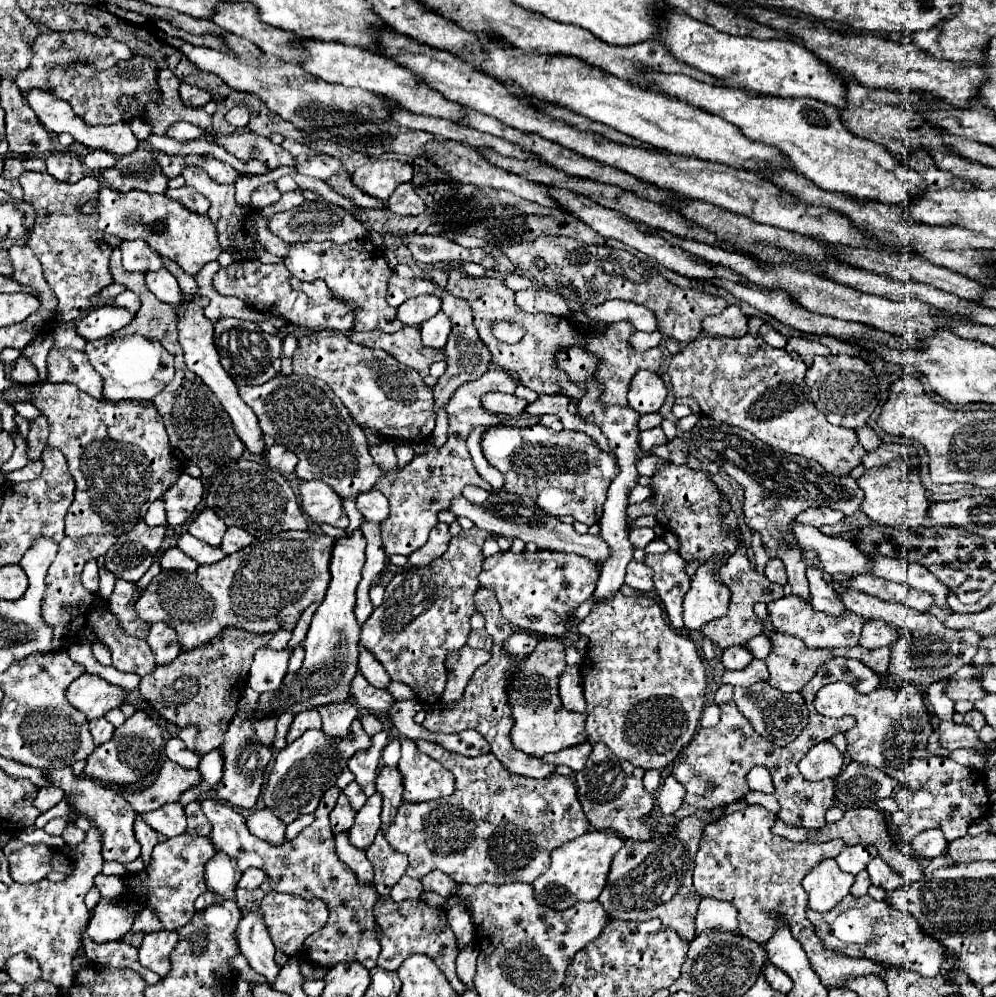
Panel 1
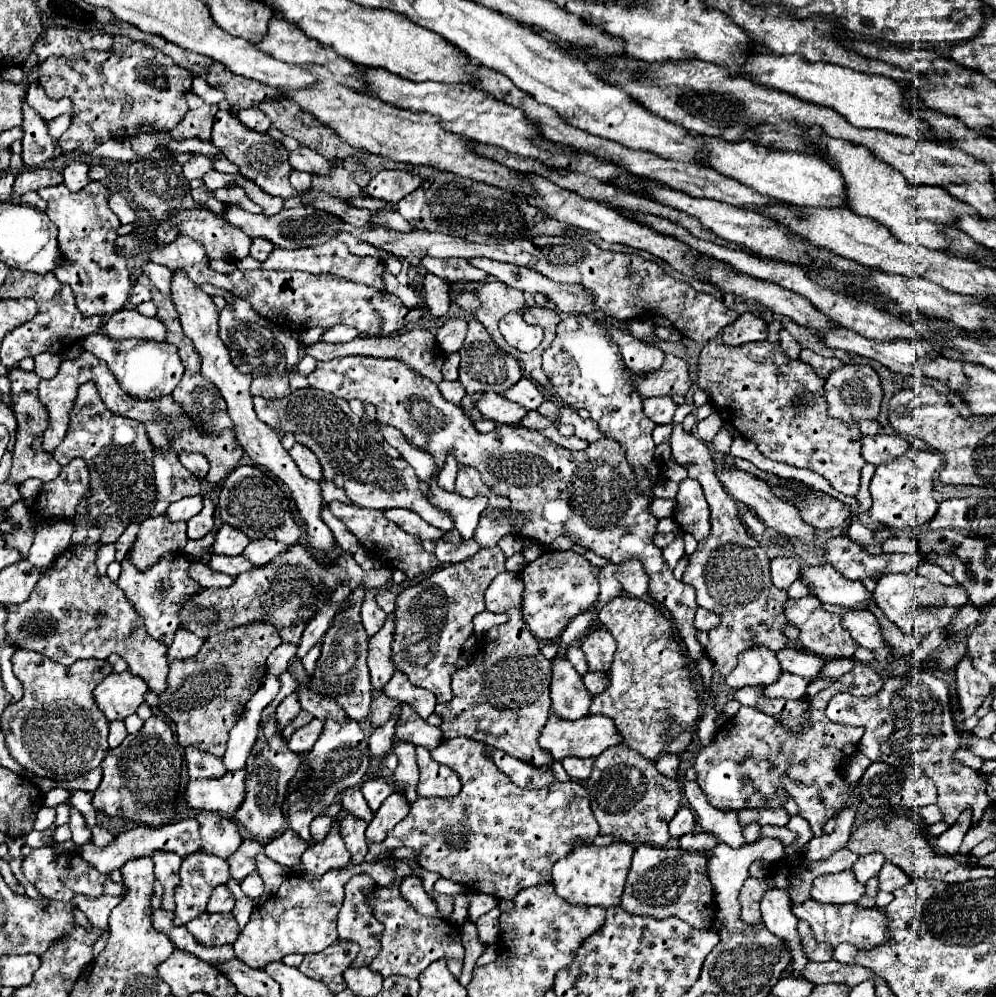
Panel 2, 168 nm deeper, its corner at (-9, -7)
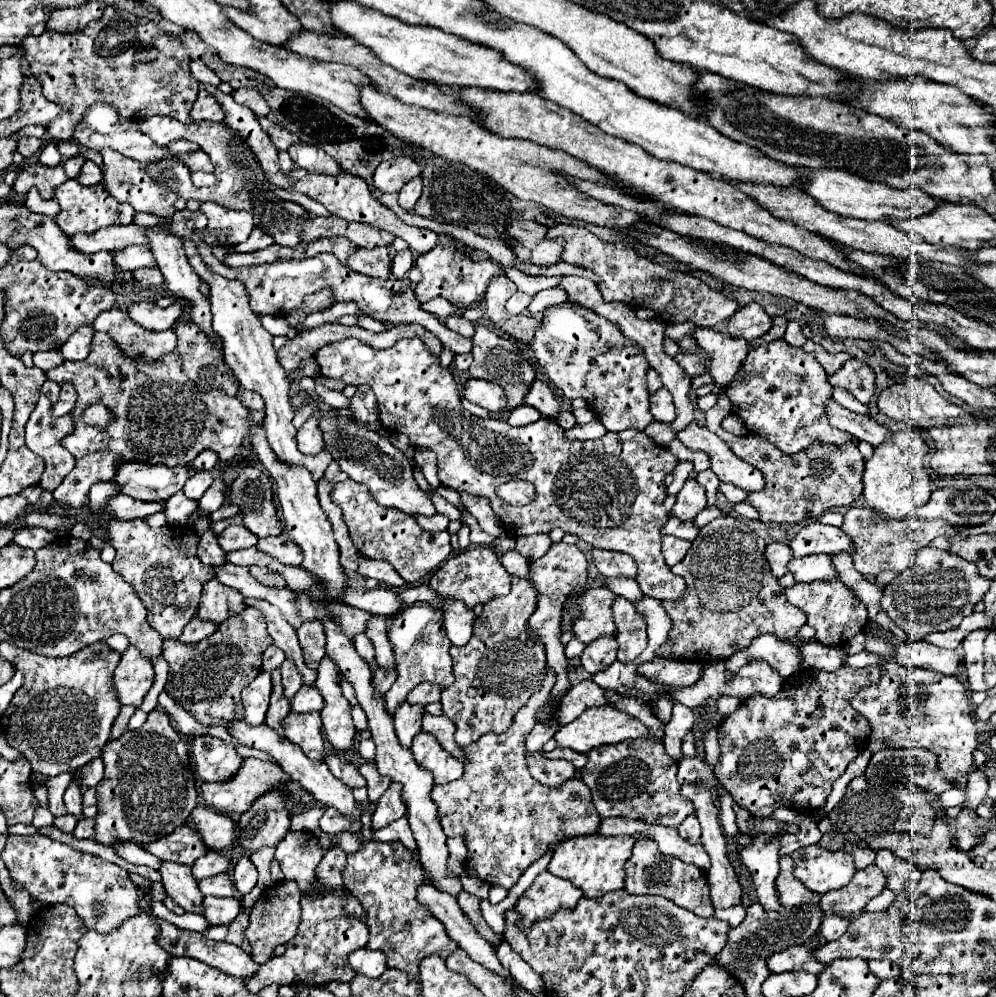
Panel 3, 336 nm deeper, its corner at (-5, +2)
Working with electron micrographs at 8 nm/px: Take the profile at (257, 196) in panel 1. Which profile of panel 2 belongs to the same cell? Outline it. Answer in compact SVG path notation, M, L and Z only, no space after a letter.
M292 169L292 173L290 173L292 187L296 187L298 191L304 191L304 189L310 189L310 181L312 181L310 173L300 173L300 171Z

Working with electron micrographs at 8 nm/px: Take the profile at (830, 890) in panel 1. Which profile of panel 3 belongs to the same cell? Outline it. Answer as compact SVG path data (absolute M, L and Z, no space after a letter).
M804 846L792 852L794 858L794 876L802 884L818 894L838 890L850 884L856 874L852 854L846 850L830 852L820 846Z

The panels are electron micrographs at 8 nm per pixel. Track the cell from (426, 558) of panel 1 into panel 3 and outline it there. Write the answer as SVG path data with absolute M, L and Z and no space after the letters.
M354 480L338 482L332 492L332 502L342 508L344 522L348 526L350 538L358 552L364 558L376 558L390 562L396 572L410 584L426 576L430 570L440 566L452 552L450 534L448 532L426 532L418 526L412 516L404 516L404 512L396 512L396 508L378 506L372 494L364 484L356 484Z

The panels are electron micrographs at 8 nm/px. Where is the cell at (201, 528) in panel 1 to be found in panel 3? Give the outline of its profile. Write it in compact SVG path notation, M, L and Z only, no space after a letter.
M230 524L228 528L224 528L224 532L218 534L218 544L226 552L252 548L256 542L258 542L258 536L248 532L248 528L244 528L242 524Z

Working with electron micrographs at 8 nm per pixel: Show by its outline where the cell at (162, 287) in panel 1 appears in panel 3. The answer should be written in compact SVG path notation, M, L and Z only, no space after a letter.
M128 246L122 252L114 254L114 262L120 270L138 270L138 268L156 268L156 260L148 246Z

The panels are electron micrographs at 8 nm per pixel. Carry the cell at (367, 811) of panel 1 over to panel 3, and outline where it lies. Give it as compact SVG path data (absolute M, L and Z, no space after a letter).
M392 782L390 788L378 800L376 812L372 816L372 828L374 830L380 830L380 828L388 826L390 822L394 822L394 820L398 820L398 818L402 818L406 814L406 806L404 806L404 802L400 798L400 790L402 790L400 784Z

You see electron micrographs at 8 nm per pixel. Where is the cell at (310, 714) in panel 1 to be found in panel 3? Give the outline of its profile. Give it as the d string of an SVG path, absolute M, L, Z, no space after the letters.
M320 712L288 714L288 716L284 718L284 730L286 730L284 736L286 736L292 744L298 744L308 758L312 758L312 760L322 760L324 736L322 736Z

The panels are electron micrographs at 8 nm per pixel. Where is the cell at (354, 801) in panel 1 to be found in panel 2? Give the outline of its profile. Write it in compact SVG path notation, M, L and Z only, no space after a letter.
M384 777L366 779L360 789L362 789L362 793L364 793L372 811L378 811L378 807L384 803L384 799L392 793L392 787L388 785L388 781Z

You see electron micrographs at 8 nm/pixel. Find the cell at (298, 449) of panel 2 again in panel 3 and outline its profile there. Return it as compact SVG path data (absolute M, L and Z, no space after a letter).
M310 416L302 428L296 432L296 442L298 442L298 450L302 454L310 454L316 456L324 450L324 440L322 440L322 432L318 428L318 418Z

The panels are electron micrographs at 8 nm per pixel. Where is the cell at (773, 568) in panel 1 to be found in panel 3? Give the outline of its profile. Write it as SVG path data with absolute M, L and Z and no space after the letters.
M772 542L766 546L766 560L776 578L782 578L788 572L788 562L792 560L792 550L788 544Z

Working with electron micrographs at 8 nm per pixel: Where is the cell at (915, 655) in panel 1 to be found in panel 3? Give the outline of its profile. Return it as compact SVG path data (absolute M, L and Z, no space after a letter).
M812 554L804 558L792 558L788 570L796 578L796 582L814 582L814 580L836 580L840 574L836 572L828 554Z

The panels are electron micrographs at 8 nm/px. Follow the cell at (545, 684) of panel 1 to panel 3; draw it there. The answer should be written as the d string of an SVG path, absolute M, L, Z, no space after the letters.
M612 706L588 708L582 714L582 718L576 718L574 722L560 726L560 730L554 734L558 746L566 746L566 748L572 748L572 750L584 752L584 754L596 746L602 746L602 744L616 744L622 740L634 740L634 738L646 738L646 736L648 736L648 730L644 728L644 724L640 724L630 714L626 714L618 708L612 708Z

